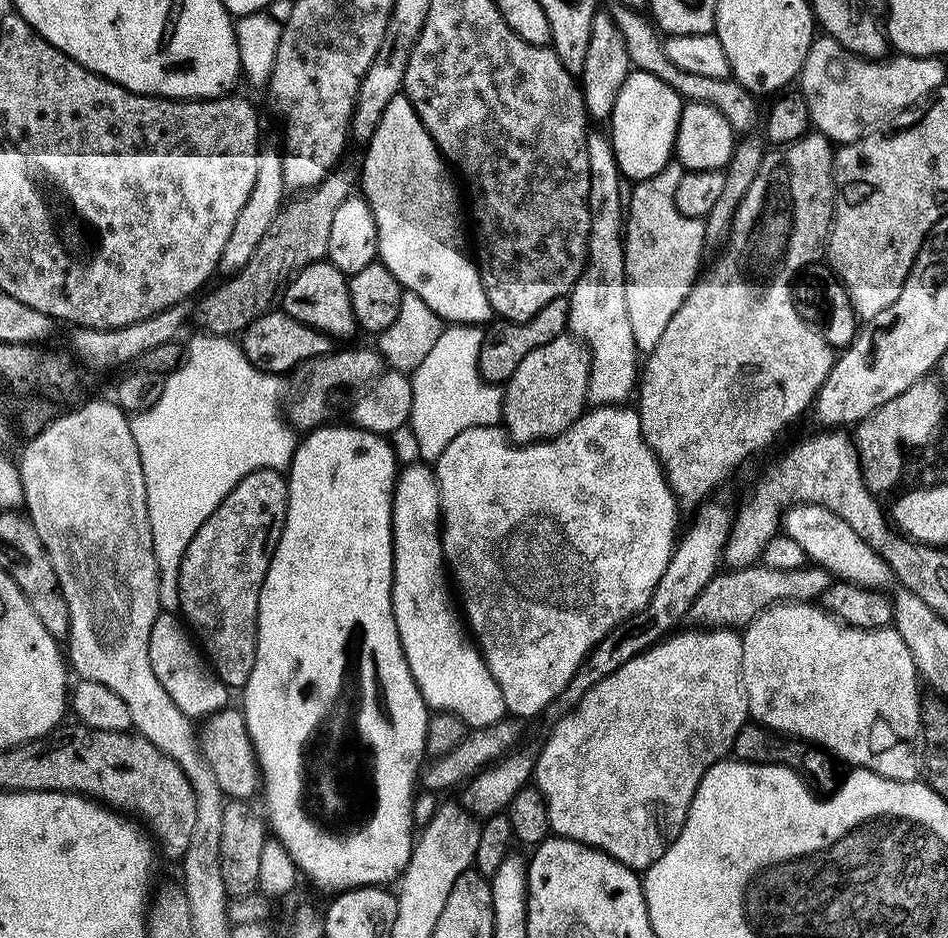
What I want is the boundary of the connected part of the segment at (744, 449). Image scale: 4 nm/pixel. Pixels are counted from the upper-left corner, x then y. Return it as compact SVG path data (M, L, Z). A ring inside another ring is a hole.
M812 130L800 137L792 144L773 147L765 151L764 160L758 166L758 174L754 174L754 182L750 182L750 190L746 190L746 198L738 202L738 210L732 219L732 226L728 230L726 243L723 245L724 253L712 264L712 269L705 271L696 281L696 285L690 290L686 302L678 306L678 314L670 318L670 326L666 326L662 338L658 338L658 346L654 346L652 352L647 353L642 371L638 376L638 396L640 392L640 429L644 435L644 441L650 446L650 450L660 459L664 467L664 477L672 488L677 501L685 509L695 509L707 501L712 491L739 466L743 460L751 458L755 452L763 450L767 444L776 440L776 435L787 424L792 424L800 415L811 409L822 382L832 369L834 349L832 345L824 341L823 331L817 330L809 324L805 317L801 316L797 301L794 299L794 284L792 279L803 270L807 264L816 260L816 255L823 253L826 248L828 233L832 226L832 210L836 207L836 182L834 179L834 145L831 140L821 136L819 132Z

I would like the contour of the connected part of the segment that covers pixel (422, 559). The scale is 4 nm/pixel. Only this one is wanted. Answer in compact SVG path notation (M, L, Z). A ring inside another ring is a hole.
M432 552L395 553L392 561L392 613L394 622L398 626L404 657L410 666L410 674L420 688L424 703L429 709L453 712L455 716L461 716L469 729L488 727L505 719L506 709L502 690L498 682L494 682L494 674L490 674L483 656L480 655L480 649L470 639L462 623L461 613L457 609L456 612L452 609L448 588L450 592L446 568L437 553L436 556Z

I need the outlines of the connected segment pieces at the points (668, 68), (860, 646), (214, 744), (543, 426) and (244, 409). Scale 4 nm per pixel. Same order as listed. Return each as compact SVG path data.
M617 6L617 8L611 9L611 14L616 19L618 30L622 30L622 38L631 41L639 32L644 32L645 38L648 39L648 44L629 43L628 53L632 59L633 69L649 72L658 78L662 78L662 82L669 84L685 101L696 101L717 108L725 116L726 122L730 124L732 131L736 134L748 134L755 129L752 127L756 124L757 97L753 93L747 92L741 84L731 78L723 76L706 78L702 74L690 74L686 70L674 66L674 62L670 62L670 58L664 49L664 40L661 33L657 31L653 21L643 11Z
M812 602L773 604L771 608L765 609L764 612L754 617L743 629L740 679L744 682L744 697L748 700L748 710L755 723L763 724L765 728L772 728L775 732L799 736L801 740L827 750L833 757L841 761L844 759L846 763L852 764L848 766L865 768L874 774L884 776L887 780L916 780L921 775L922 756L918 751L918 741L922 736L922 723L920 724L920 692L916 689L918 673L906 642L900 637L895 627L889 626L874 630L851 628Z
M229 706L221 712L215 712L213 716L207 717L201 724L204 725L199 725L198 728L200 749L204 752L206 762L210 762L225 797L251 801L252 795L255 792L257 795L261 791L262 777L243 711L239 707Z
M572 334L560 335L530 351L502 388L502 427L508 433L508 439L514 444L536 444L539 440L552 440L565 432L589 407L588 375L591 369L592 357L589 356L584 341Z
M199 334L192 341L187 342L183 349L183 360L175 372L170 372L164 381L162 398L150 406L150 410L135 413L131 417L131 426L134 434L135 445L138 446L139 457L142 460L142 474L146 478L146 506L150 514L150 530L154 538L154 558L158 558L158 574L160 575L160 606L163 611L175 613L180 607L178 598L178 570L182 566L182 554L186 554L186 546L190 546L190 538L198 534L198 526L218 510L222 498L230 494L238 486L238 482L246 474L256 472L259 468L275 468L277 470L287 469L292 463L292 455L296 452L298 436L290 427L285 413L282 411L282 405L286 400L286 384L279 375L258 370L244 357L244 351L235 339L226 336L209 336Z

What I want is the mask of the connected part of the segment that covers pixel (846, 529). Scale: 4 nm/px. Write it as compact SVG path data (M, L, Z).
M796 504L791 505L782 516L782 528L785 535L794 539L798 546L802 547L805 557L813 564L826 569L837 579L850 581L851 584L861 584L863 588L887 589L888 583L893 583L894 573L889 564L884 561L879 553L875 552L871 546L858 534L854 534L846 522L842 521L833 511L827 510L824 506L817 504Z

